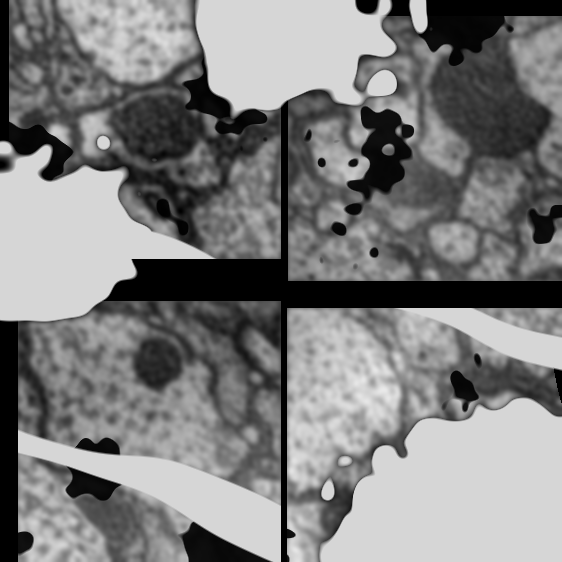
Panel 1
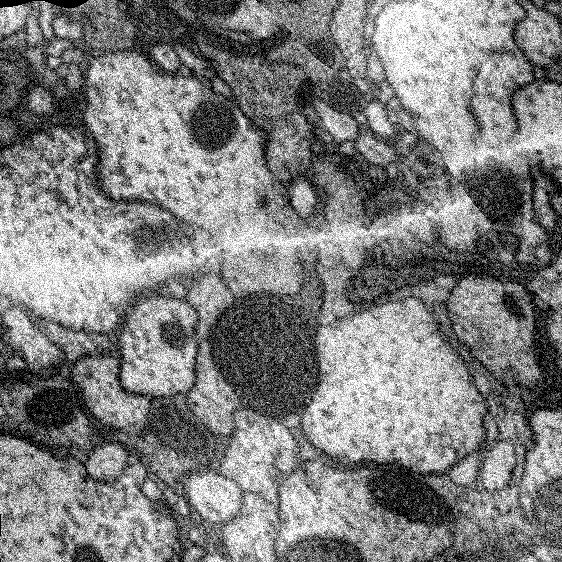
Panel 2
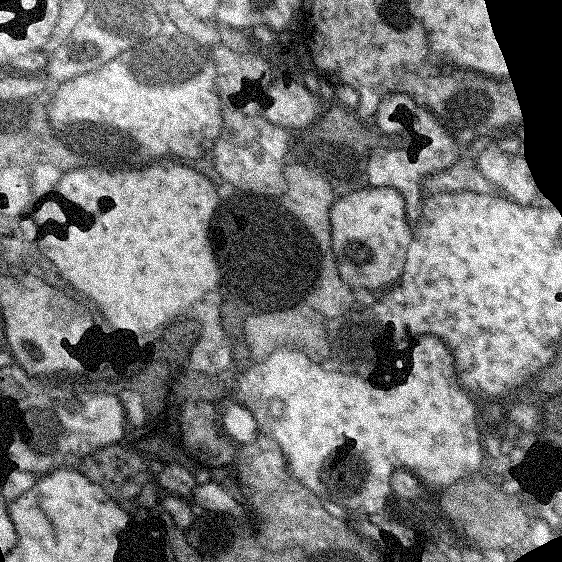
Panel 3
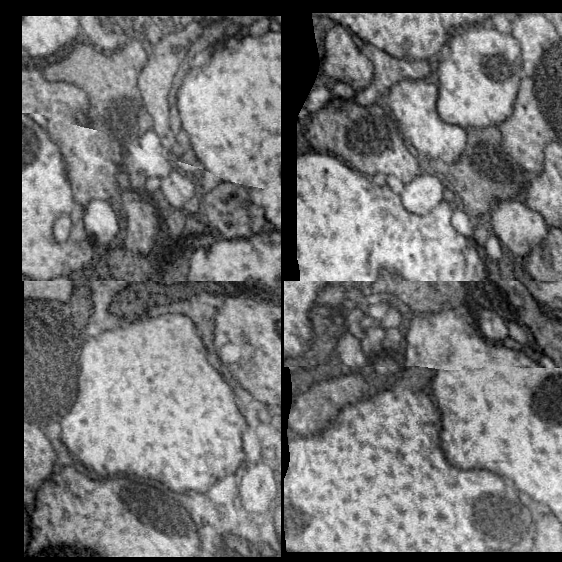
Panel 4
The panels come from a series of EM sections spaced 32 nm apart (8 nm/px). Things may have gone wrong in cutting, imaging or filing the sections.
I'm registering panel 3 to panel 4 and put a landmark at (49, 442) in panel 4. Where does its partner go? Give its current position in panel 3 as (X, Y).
(225, 176)

